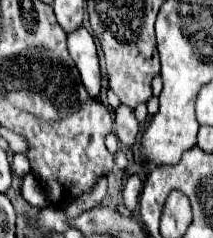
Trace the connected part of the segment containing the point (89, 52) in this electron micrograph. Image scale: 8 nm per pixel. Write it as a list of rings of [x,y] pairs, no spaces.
[[[85,27],[75,29],[71,35],[67,35],[67,49],[69,49],[69,55],[73,57],[79,73],[81,73],[83,85],[87,87],[87,91],[91,95],[99,97],[101,71],[99,71],[99,59],[97,59],[93,35]]]

